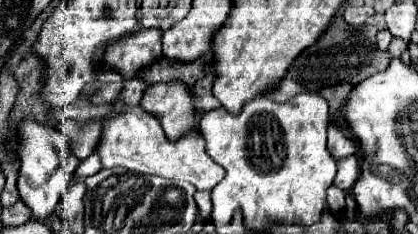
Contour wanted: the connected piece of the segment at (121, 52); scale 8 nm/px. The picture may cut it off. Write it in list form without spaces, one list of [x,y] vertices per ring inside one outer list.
[[[143,29],[119,39],[117,43],[111,43],[103,53],[105,67],[121,71],[125,77],[149,67],[161,57],[161,35],[163,31],[159,29]]]

